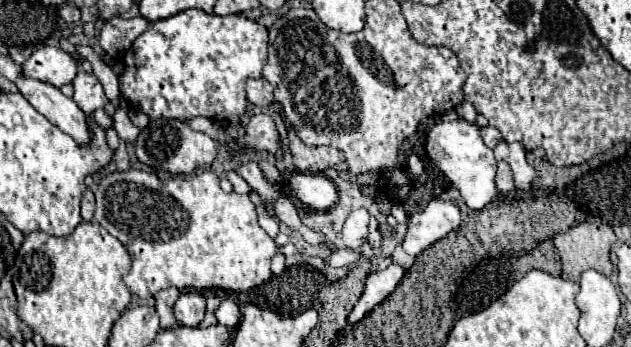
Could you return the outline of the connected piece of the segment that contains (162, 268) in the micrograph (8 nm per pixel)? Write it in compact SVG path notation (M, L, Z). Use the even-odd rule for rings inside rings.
M128 169L114 171L100 179L96 189L96 217L110 235L124 243L132 257L132 269L124 275L124 283L132 293L142 299L150 299L156 291L168 285L194 289L228 289L228 291L248 291L272 277L270 261L280 247L276 241L258 225L256 209L248 195L224 193L218 185L218 177L212 171L202 171L192 177L158 177L156 173ZM182 209L188 213L188 223L184 223Z

